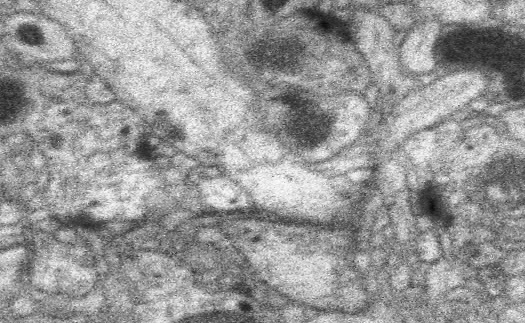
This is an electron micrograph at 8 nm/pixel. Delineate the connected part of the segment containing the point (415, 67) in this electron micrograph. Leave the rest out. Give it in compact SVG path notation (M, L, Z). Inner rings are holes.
M420 19L416 21L416 27L409 29L405 35L398 52L403 71L416 79L434 71L440 23L436 19Z

